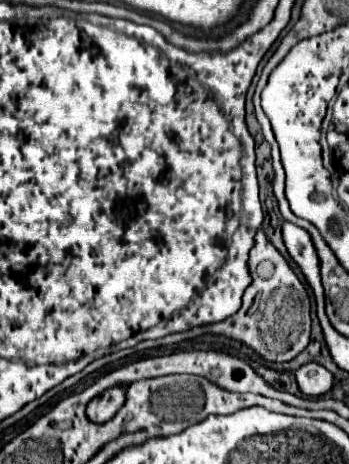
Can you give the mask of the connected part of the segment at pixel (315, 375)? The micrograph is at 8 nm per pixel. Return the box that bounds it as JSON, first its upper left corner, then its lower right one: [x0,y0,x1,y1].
[296,361,332,397]

